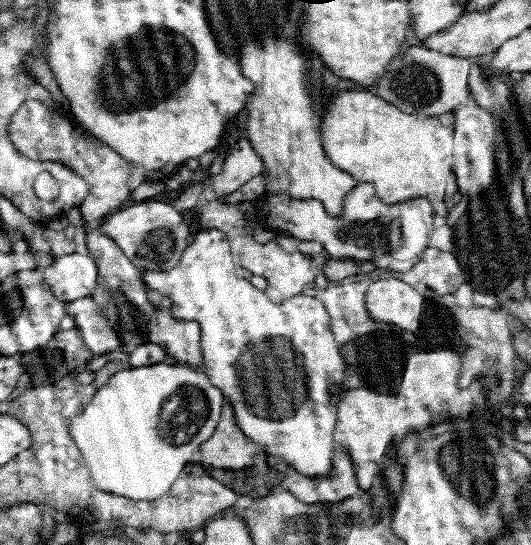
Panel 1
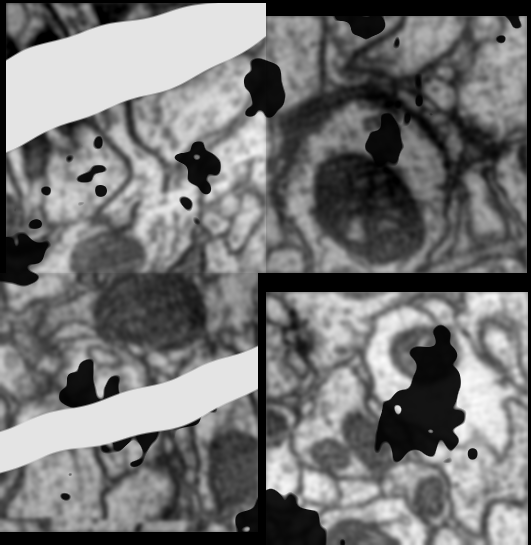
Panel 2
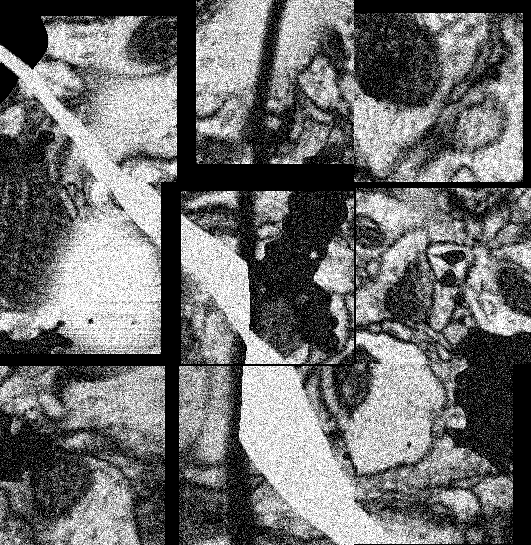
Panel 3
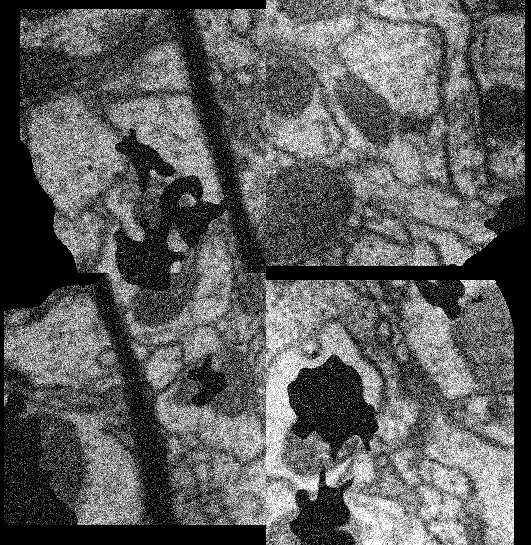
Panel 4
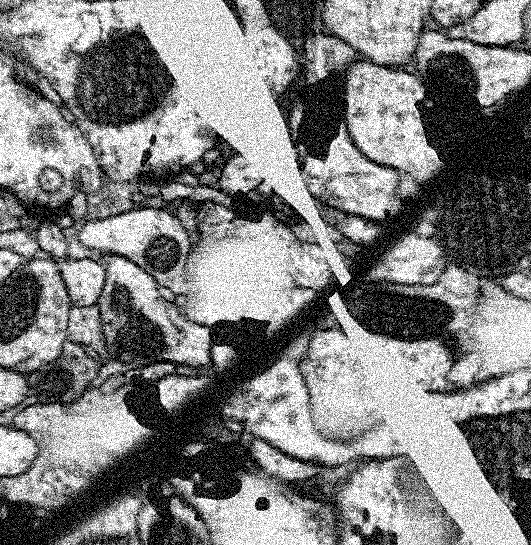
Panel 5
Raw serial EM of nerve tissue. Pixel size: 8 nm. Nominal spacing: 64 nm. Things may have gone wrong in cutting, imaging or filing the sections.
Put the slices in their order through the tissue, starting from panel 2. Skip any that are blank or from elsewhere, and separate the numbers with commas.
2, 4, 5, 3, 1

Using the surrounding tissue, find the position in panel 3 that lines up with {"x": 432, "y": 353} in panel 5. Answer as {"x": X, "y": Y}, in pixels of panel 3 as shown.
{"x": 85, "y": 393}

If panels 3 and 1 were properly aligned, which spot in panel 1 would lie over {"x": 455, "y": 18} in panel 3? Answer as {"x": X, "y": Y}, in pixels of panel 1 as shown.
{"x": 73, "y": 34}

